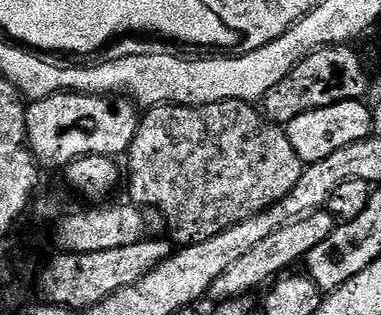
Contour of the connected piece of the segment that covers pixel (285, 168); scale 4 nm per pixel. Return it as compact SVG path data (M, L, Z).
M219 101L209 105L154 105L141 116L140 126L134 135L134 143L128 148L126 154L128 160L128 173L126 169L126 181L128 177L128 193L131 204L143 207L145 210L155 210L163 217L167 236L177 246L202 243L206 239L214 239L214 235L222 235L230 227L266 211L270 205L278 203L292 190L294 183L302 179L302 171L305 164L298 159L294 147L290 147L290 139L287 132L281 126L274 124L264 116L263 112L255 104L247 101Z

